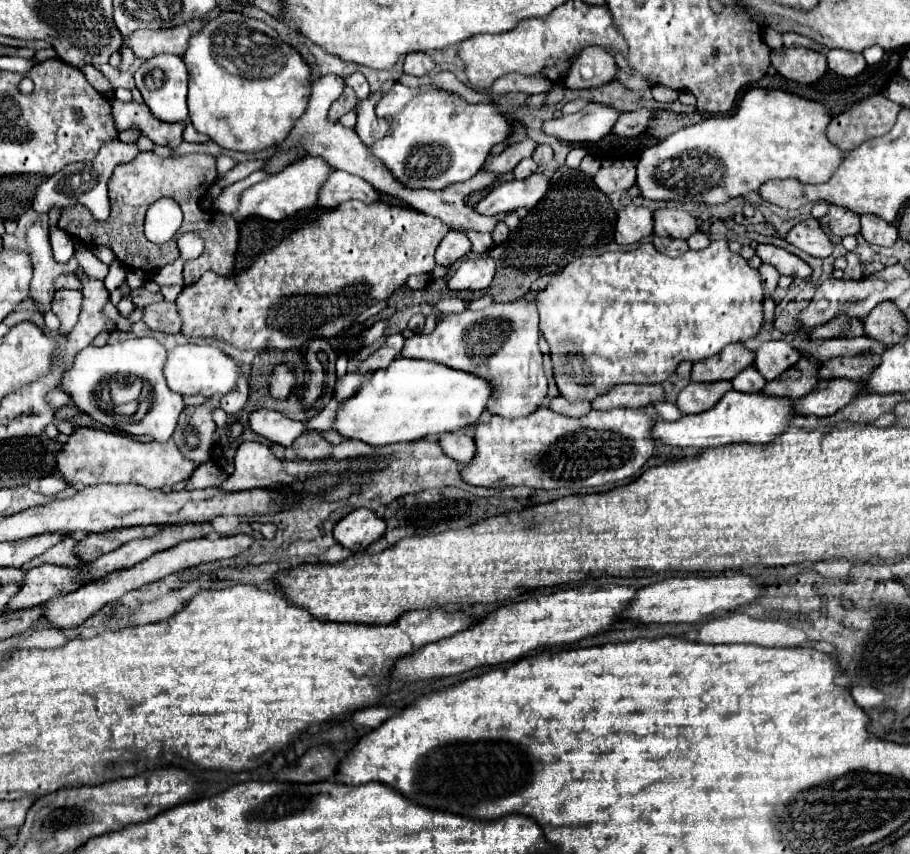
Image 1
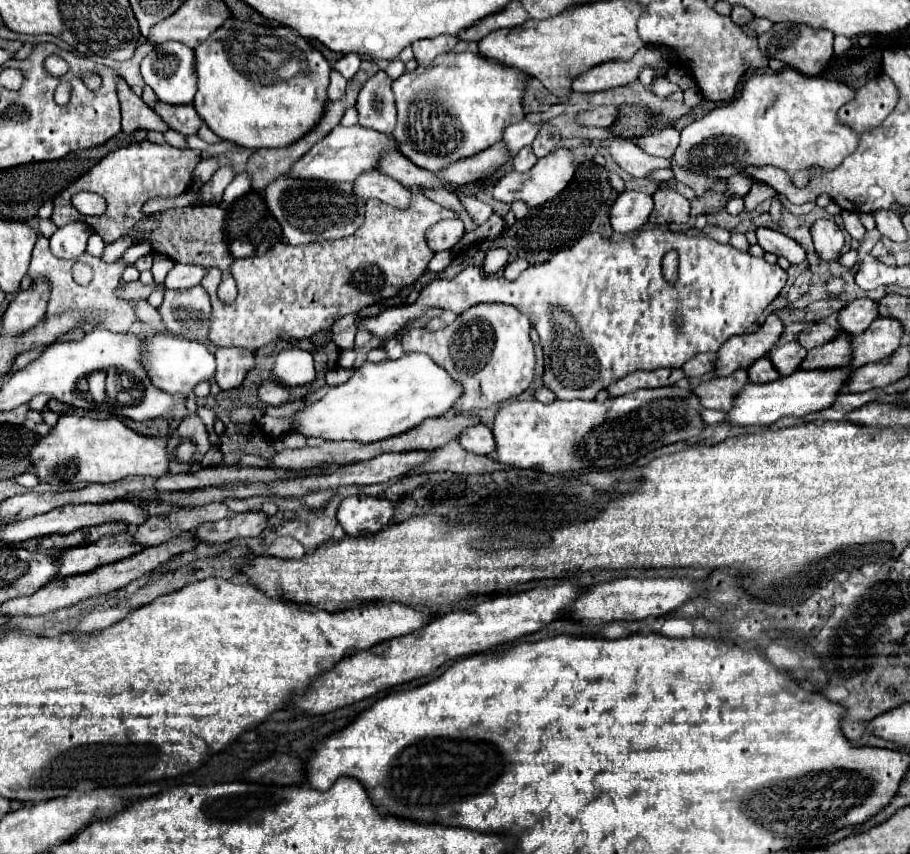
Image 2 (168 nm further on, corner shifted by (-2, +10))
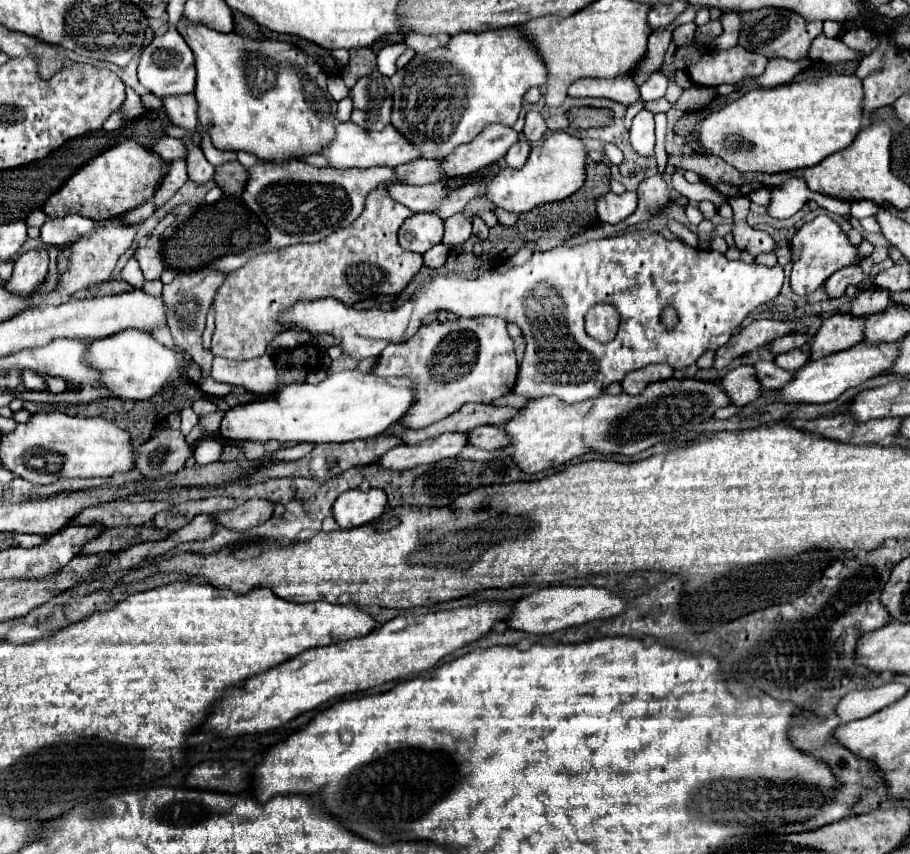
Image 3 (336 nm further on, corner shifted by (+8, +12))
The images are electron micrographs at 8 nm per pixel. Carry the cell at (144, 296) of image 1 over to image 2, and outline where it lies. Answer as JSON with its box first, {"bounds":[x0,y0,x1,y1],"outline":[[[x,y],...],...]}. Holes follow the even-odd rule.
{"bounds":[114,280,154,302],"outline":[[[136,280],[136,282],[120,284],[114,294],[116,294],[118,298],[122,296],[122,298],[128,300],[128,302],[138,302],[138,300],[146,300],[146,298],[150,296],[150,290],[154,290],[154,286],[146,286],[146,284],[142,284],[140,280]]]}

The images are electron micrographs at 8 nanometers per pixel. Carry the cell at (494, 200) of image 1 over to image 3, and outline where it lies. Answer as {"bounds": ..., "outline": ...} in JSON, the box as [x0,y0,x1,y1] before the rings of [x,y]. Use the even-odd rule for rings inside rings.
{"bounds":[486,132,586,212],"outline":[[[554,132],[540,144],[536,144],[528,156],[528,162],[520,170],[502,168],[488,184],[486,198],[508,212],[528,212],[546,202],[564,200],[572,196],[586,180],[586,150],[580,138],[566,132]]]}

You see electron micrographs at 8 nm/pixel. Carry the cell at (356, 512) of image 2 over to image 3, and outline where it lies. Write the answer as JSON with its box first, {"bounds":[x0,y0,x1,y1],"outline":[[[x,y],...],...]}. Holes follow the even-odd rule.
{"bounds":[332,488,386,528],"outline":[[[370,488],[368,492],[348,490],[336,498],[332,514],[340,528],[358,528],[380,518],[384,508],[386,508],[384,492],[374,488]]]}

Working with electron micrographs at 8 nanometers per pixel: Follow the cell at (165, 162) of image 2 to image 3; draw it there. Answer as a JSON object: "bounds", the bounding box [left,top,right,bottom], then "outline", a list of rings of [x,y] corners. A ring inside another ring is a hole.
{"bounds":[42,140,164,220],"outline":[[[124,140],[82,166],[58,192],[54,192],[54,196],[50,196],[42,210],[50,218],[82,214],[90,220],[110,220],[118,214],[126,214],[146,200],[152,200],[156,190],[162,186],[164,176],[164,160],[158,154],[134,140]]]}

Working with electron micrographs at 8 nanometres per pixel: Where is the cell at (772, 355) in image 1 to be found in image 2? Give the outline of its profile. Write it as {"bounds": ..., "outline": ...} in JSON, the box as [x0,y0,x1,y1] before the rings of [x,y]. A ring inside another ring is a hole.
{"bounds":[770,342,806,376],"outline":[[[798,342],[782,344],[770,352],[770,360],[782,376],[790,376],[792,372],[796,372],[804,358],[806,358],[806,350],[798,346]]]}

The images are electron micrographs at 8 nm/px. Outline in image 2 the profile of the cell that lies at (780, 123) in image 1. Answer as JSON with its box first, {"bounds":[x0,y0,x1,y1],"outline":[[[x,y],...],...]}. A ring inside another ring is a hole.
{"bounds":[674,68,858,188],"outline":[[[792,68],[776,74],[754,74],[746,80],[740,96],[726,106],[714,108],[704,118],[682,130],[674,164],[728,178],[746,166],[776,166],[802,188],[810,182],[810,168],[834,170],[858,146],[858,132],[838,120],[838,110],[856,98],[856,90],[826,78],[810,78]]]}

